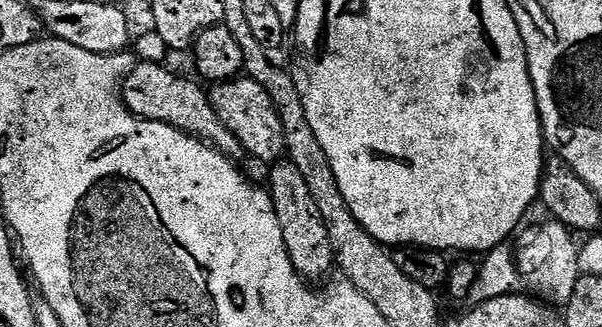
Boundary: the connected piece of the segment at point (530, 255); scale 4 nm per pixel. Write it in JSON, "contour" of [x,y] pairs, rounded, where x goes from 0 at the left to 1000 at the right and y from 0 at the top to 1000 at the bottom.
{"contour":[[[907,673],[897,691],[865,706],[865,728],[857,749],[857,829],[869,878],[889,911],[920,942],[935,942],[944,930],[947,902],[965,847],[960,820],[962,749],[955,719],[937,685]]]}

